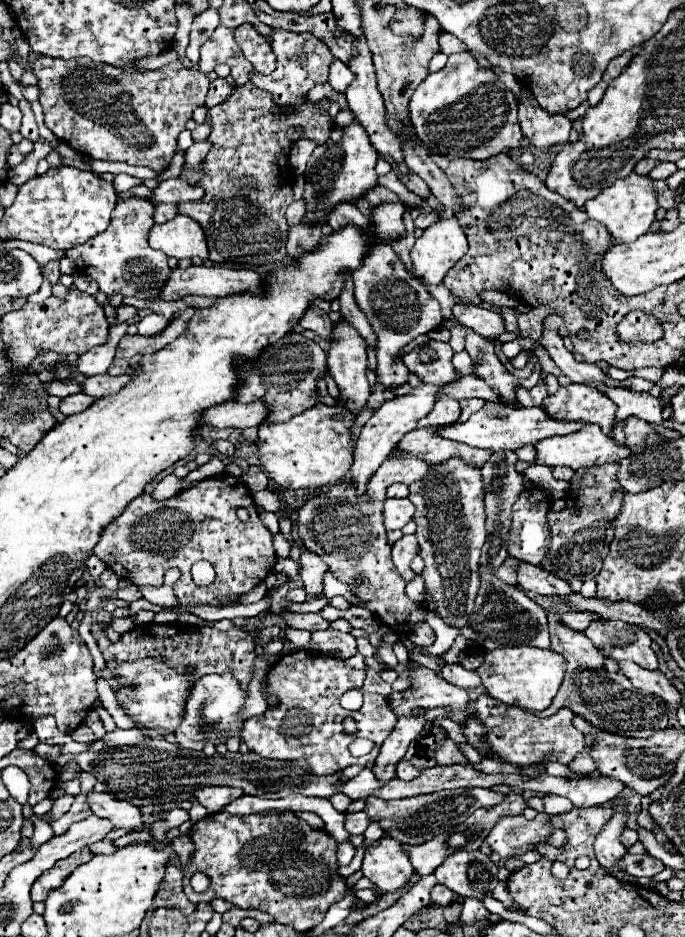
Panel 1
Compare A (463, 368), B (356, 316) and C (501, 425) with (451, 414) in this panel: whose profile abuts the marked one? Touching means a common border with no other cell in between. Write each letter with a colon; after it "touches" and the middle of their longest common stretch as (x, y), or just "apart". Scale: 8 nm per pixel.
A: apart
B: apart
C: touches (447, 424)

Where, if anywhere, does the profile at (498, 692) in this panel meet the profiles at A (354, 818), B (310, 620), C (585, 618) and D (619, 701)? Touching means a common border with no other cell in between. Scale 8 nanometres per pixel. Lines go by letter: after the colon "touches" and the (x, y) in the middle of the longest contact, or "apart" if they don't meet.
A: apart
B: apart
C: apart
D: touches (562, 679)

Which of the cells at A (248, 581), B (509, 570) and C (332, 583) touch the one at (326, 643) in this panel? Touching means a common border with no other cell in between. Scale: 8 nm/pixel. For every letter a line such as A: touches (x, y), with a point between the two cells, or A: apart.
A: apart
B: apart
C: apart

